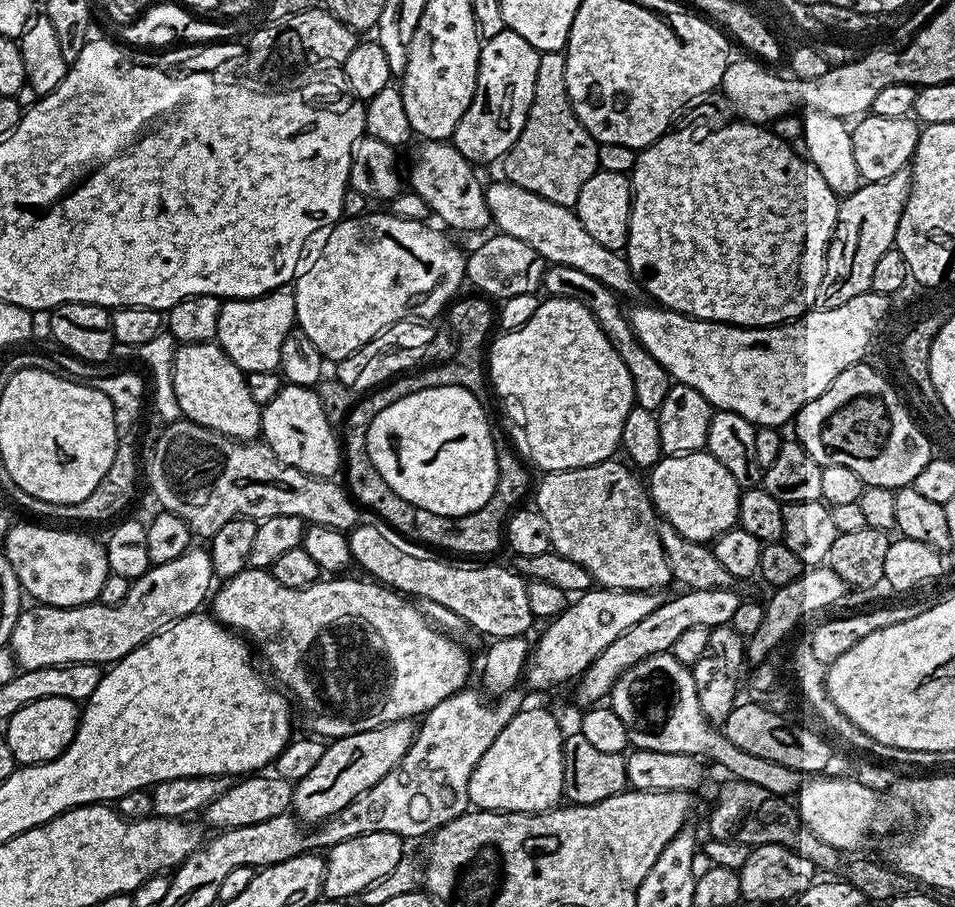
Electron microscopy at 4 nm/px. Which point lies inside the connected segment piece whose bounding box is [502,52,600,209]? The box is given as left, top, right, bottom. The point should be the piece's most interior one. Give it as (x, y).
(554, 156)

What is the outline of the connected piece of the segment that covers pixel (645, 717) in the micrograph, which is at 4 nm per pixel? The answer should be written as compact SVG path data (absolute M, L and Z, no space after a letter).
M659 652L642 658L642 662L630 666L630 670L623 672L611 690L610 706L614 714L622 718L622 726L626 726L628 731L628 743L633 749L661 751L663 754L690 754L697 758L709 756L729 772L727 774L729 777L762 786L762 790L770 790L770 794L775 796L791 797L791 792L793 795L802 783L801 773L778 762L770 762L770 758L757 758L754 754L746 754L746 750L738 750L734 742L725 738L723 731L713 727L704 716L702 706L699 705L692 668L680 662L671 652Z

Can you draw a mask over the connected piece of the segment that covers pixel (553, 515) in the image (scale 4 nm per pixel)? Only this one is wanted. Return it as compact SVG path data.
M609 458L585 468L571 468L561 472L543 473L539 477L541 479L540 485L537 488L535 485L534 488L534 496L536 492L534 507L536 511L542 514L542 518L546 518L546 527L550 530L550 542L552 543L551 551L562 554L562 558L570 558L570 562L578 562L578 566L585 568L599 587L614 588L618 592L655 592L664 590L667 584L671 585L673 583L673 579L670 562L666 562L666 554L664 553L662 542L659 540L658 513L653 507L649 489L643 483L640 485L639 478L635 476L637 473L627 463L624 464L619 464L616 458Z

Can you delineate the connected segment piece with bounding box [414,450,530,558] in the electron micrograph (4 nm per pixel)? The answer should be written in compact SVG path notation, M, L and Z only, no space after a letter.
M497 451L496 454L496 485L494 494L490 494L490 502L478 510L474 510L465 516L433 516L421 513L414 523L416 527L416 536L422 538L428 532L428 528L436 528L436 544L446 551L461 552L461 557L472 558L468 556L480 556L476 558L488 558L491 552L496 552L502 548L502 541L506 536L506 525L509 516L514 509L521 503L520 499L524 495L529 495L530 484L528 488L528 468L529 465L519 460L512 452Z

